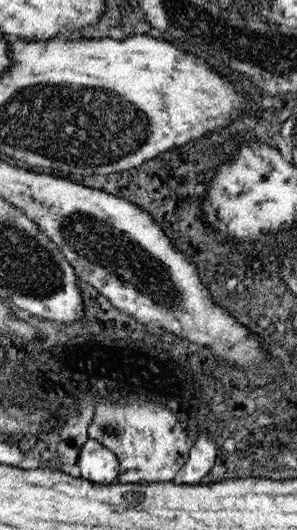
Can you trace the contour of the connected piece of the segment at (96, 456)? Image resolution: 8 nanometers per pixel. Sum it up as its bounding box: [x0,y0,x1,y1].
[77,438,118,485]

